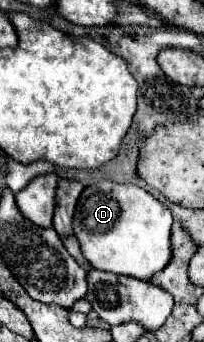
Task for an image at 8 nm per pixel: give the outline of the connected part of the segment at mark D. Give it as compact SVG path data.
M111 180L89 184L81 192L73 216L75 238L79 240L85 260L93 268L139 280L149 280L169 264L171 226L171 212L147 190L135 184L119 184Z

